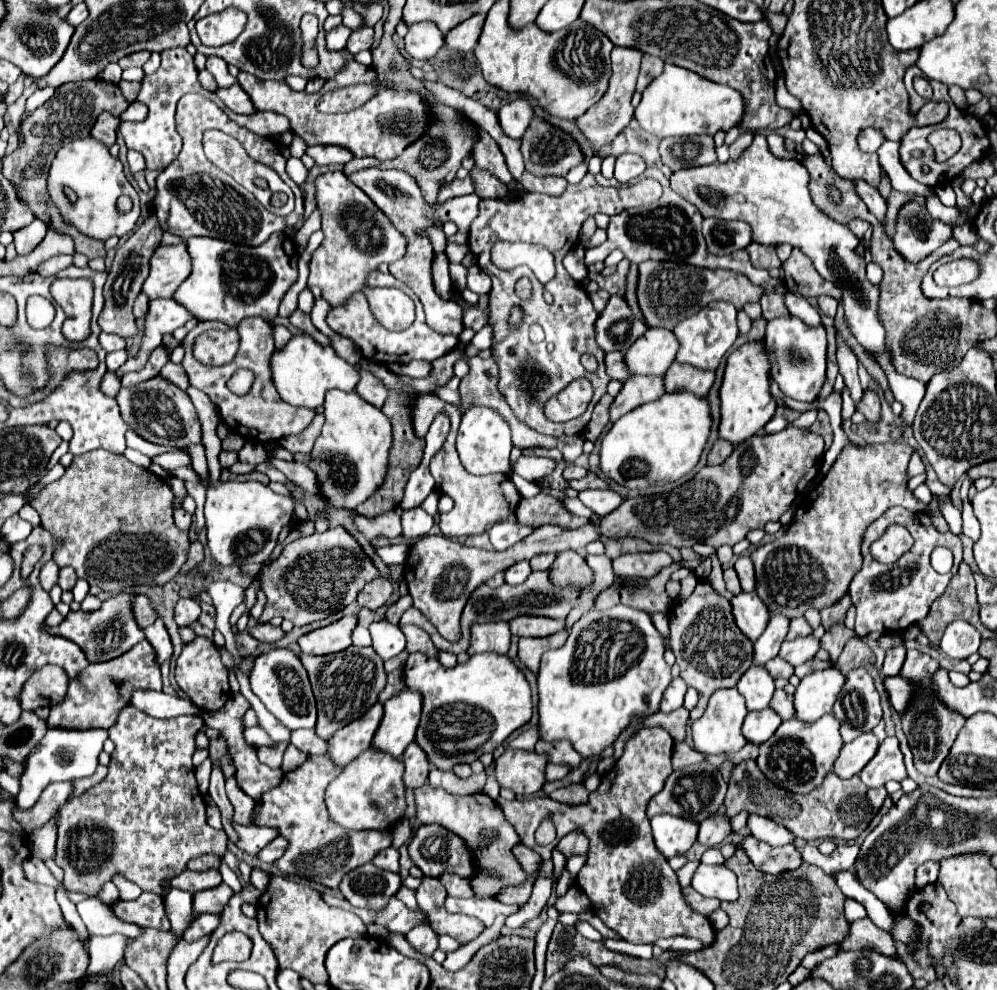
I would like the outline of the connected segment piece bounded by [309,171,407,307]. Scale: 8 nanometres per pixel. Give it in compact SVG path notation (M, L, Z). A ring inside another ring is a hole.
M343 171L317 177L317 207L323 215L325 241L309 261L309 285L317 285L331 307L343 305L353 293L365 289L367 275L381 263L395 263L405 255L407 239L379 211L379 207L353 185Z

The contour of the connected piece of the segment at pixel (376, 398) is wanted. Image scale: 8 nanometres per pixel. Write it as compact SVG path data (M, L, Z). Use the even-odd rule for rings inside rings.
M361 369L361 381L359 381L359 387L355 389L367 403L371 403L373 407L381 409L383 403L385 403L385 397L387 397L387 389L385 385L381 383L379 377L375 377L371 371L367 369Z

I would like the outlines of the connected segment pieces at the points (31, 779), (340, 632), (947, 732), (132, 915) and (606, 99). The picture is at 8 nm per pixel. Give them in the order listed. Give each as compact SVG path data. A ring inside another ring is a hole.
M49 727L47 735L37 743L35 751L31 751L31 755L27 757L25 773L21 777L21 791L15 797L17 799L17 807L19 809L31 809L49 783L75 781L75 779L93 775L95 769L97 769L97 757L99 757L99 753L103 749L105 739L107 739L107 731L105 729ZM65 753L71 753L71 757L67 759L67 763L61 763L61 755L65 755Z
M357 615L343 617L343 619L339 619L327 627L321 627L317 631L303 635L297 641L297 645L307 655L339 653L351 645L351 633L355 631L355 627L357 627Z
M915 699L907 709L907 713L901 717L901 721L903 721L903 731L907 735L909 747L913 751L915 769L925 777L937 775L943 759L947 757L951 745L957 739L957 733L965 725L965 719L961 715L955 715L951 709L943 707L943 703L935 699Z
M141 893L135 901L117 901L115 909L119 919L127 923L163 931L171 929L163 899L155 893Z
M615 47L611 51L611 79L609 79L609 87L605 91L605 95L585 113L577 119L581 131L589 137L589 141L593 143L593 149L603 147L605 143L609 143L615 135L619 135L631 121L633 117L633 105L631 105L631 97L635 93L635 81L639 75L639 63L641 63L643 53L639 51L631 51L631 49L623 49L623 47Z

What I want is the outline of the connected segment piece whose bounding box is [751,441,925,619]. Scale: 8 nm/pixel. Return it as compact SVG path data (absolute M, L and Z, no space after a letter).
M889 441L883 445L867 445L865 449L857 449L847 445L837 457L831 471L819 481L819 485L805 497L805 501L797 507L795 517L785 531L783 537L759 545L751 559L755 563L757 575L757 595L767 603L771 613L781 613L787 617L803 617L807 609L823 609L837 603L849 589L851 579L863 565L861 543L867 527L881 517L887 509L895 505L903 505L910 511L923 511L925 505L907 489L907 463L913 449L907 443Z

